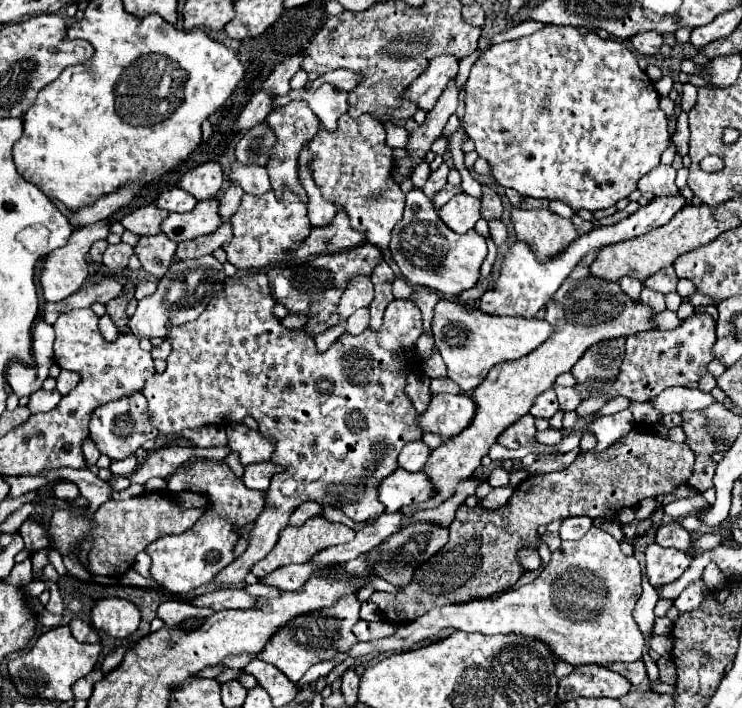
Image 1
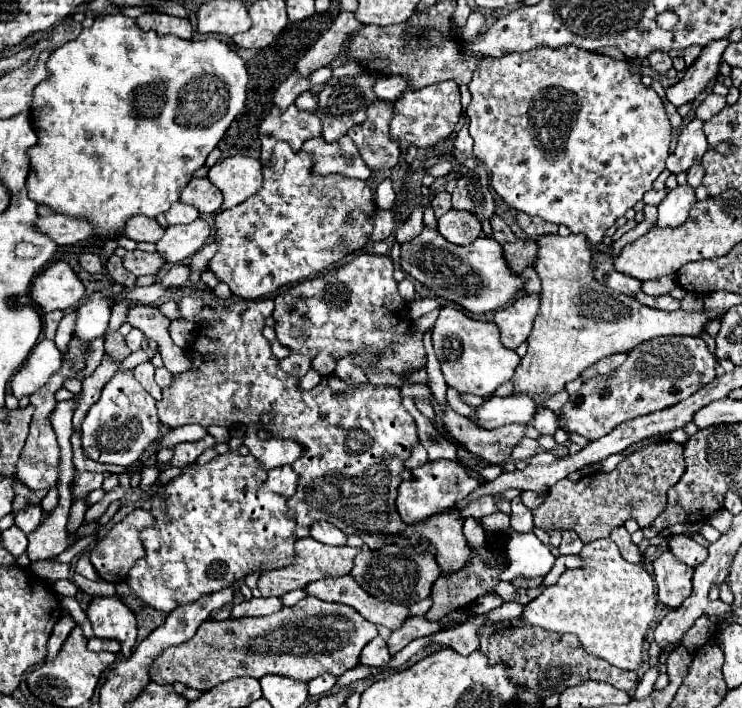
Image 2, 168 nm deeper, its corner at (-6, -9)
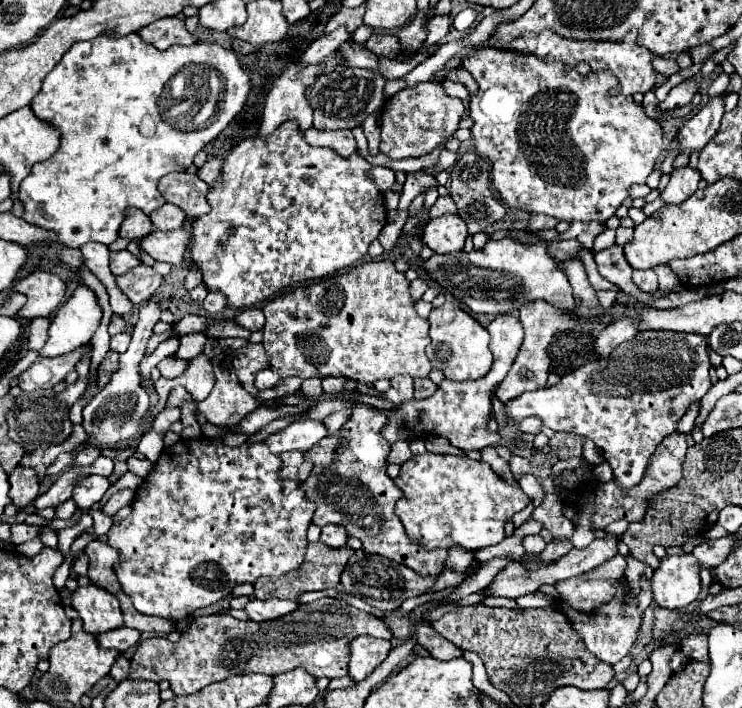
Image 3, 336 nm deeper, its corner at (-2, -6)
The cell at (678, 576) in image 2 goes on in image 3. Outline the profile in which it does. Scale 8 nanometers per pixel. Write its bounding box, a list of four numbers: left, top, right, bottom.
[653,555,701,609]

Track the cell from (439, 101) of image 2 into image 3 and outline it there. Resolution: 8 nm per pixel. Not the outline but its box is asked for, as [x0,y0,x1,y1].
[379,81,465,159]

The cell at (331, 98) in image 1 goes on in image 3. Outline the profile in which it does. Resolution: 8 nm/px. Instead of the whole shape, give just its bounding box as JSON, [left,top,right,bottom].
[307,69,385,131]

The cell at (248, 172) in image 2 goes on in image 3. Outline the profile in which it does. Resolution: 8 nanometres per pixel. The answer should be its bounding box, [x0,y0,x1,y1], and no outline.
[197,157,223,187]

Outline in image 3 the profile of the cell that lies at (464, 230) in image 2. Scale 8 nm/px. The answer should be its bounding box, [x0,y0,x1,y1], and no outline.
[423,213,467,253]

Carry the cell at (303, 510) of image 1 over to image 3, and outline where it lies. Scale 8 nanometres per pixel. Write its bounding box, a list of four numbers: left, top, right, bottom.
[319,525,347,547]

